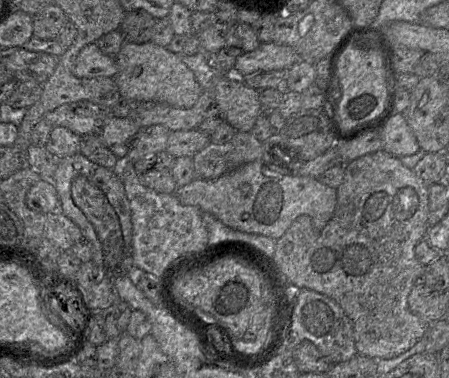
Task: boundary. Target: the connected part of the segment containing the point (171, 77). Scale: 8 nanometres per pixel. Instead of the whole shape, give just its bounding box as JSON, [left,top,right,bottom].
[113,42,203,107]

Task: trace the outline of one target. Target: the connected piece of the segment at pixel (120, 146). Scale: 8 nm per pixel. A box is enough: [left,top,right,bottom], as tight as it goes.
[100,115,140,162]

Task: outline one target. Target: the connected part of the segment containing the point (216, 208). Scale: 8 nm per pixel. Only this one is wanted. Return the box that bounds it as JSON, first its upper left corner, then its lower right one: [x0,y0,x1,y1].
[174,160,337,239]

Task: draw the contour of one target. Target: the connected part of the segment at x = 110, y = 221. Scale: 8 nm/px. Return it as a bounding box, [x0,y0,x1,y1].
[51,152,134,281]

